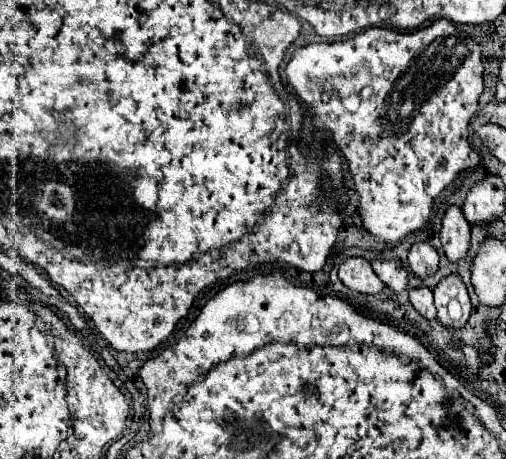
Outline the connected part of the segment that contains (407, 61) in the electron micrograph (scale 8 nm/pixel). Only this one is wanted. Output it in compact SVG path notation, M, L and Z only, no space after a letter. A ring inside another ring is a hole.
M438 19L430 27L408 33L370 27L348 41L312 43L298 49L286 65L285 73L290 77L292 87L308 103L314 127L318 131L328 131L332 145L338 145L348 161L356 191L360 193L358 213L364 227L380 243L398 243L406 235L424 229L432 211L432 201L454 185L460 171L480 165L480 155L468 141L468 125L478 109L478 97L484 87L482 69L478 43L448 19ZM367 86L372 87L372 97L363 98L362 105L359 102L360 111L353 110L350 95L359 94ZM392 127L394 141L380 141L380 137L390 137Z

